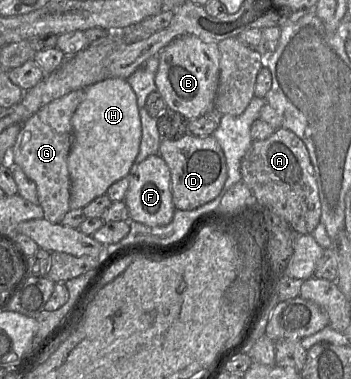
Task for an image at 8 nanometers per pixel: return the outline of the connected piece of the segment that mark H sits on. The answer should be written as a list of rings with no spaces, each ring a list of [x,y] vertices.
[[[108,78],[85,88],[83,100],[71,119],[71,147],[68,171],[71,182],[70,209],[83,209],[95,198],[107,193],[114,182],[127,177],[140,150],[142,126],[137,97],[127,80]]]

